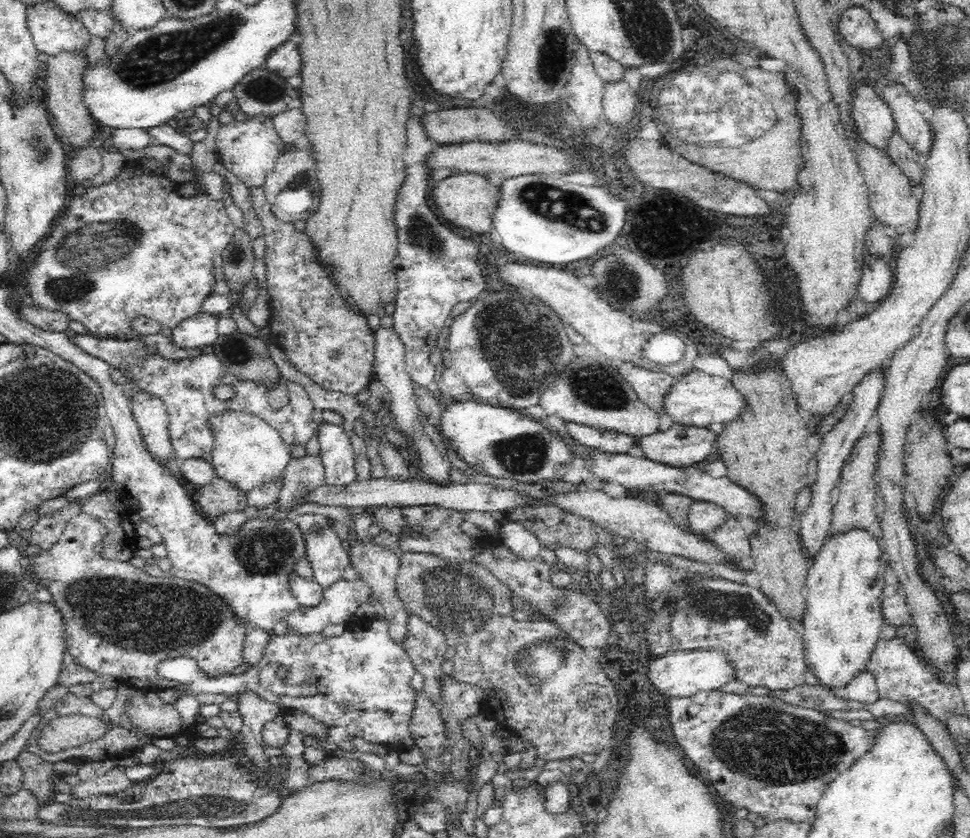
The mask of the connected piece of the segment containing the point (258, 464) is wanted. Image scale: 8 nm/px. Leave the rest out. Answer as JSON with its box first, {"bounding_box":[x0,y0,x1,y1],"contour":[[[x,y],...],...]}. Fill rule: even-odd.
{"bounding_box":[206,410,292,493],"contour":[[[225,410],[207,418],[206,424],[213,436],[209,459],[216,476],[236,483],[244,493],[264,481],[283,476],[284,467],[292,456],[278,429],[270,423],[248,411]]]}

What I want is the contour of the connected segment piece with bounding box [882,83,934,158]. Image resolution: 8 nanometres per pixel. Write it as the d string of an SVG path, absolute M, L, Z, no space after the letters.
M889 83L882 91L882 97L892 107L895 130L918 153L918 156L930 154L934 146L932 125L922 114L914 109L914 99L902 84Z

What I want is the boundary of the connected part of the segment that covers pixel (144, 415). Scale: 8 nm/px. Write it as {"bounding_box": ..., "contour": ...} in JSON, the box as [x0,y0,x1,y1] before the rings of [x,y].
{"bounding_box":[129,389,174,460],"contour":[[[138,389],[134,396],[129,398],[129,405],[142,431],[142,437],[148,449],[154,453],[154,457],[172,460],[174,454],[168,430],[166,403],[160,397],[144,389]]]}

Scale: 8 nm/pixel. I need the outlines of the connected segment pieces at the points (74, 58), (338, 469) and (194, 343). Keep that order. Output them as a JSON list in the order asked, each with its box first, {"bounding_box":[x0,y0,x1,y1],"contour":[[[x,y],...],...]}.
[{"bounding_box":[45,49,94,148],"contour":[[[86,49],[62,50],[49,56],[46,66],[46,87],[48,97],[45,100],[50,124],[54,126],[58,138],[72,148],[82,148],[89,144],[94,135],[94,120],[81,101],[81,80],[83,68],[87,65]]]},{"bounding_box":[317,421,358,486],"contour":[[[323,421],[317,426],[320,454],[325,468],[325,483],[346,486],[358,481],[356,453],[342,425]]]},{"bounding_box":[170,312,218,348],"contour":[[[200,312],[182,319],[170,334],[170,342],[178,348],[205,348],[218,338],[218,317],[212,313]]]}]

